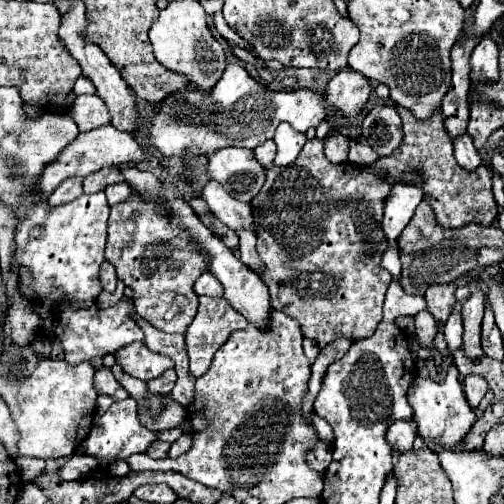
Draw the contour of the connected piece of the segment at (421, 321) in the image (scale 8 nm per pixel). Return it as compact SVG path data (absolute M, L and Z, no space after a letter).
M420 312L420 314L416 314L414 322L416 322L416 336L418 336L420 346L436 350L434 338L438 334L438 322L434 320L434 316L430 312Z

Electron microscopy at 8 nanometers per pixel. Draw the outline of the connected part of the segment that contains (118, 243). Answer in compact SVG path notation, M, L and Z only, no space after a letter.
M132 192L128 200L112 206L108 220L106 260L116 268L118 278L132 288L134 308L140 318L170 334L186 334L198 310L194 282L208 272L208 254L194 242L194 234L172 222L172 214L160 202L144 200Z

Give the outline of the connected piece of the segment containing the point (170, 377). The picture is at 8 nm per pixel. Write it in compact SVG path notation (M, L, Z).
M170 368L158 380L148 382L148 390L154 392L154 394L170 394L174 384L176 384L176 372Z

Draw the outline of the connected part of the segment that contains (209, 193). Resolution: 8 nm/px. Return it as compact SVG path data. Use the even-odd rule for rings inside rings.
M208 182L202 188L202 196L208 202L212 214L216 218L220 218L228 228L232 230L250 230L250 232L258 232L254 220L252 220L252 208L250 204L244 204L236 198L232 198L228 192L222 190L222 186L218 182Z

